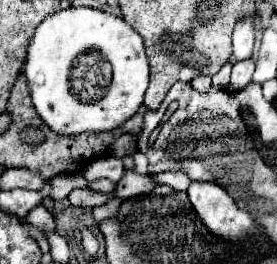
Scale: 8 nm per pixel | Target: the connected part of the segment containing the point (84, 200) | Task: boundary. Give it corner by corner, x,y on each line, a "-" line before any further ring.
74,189
68,195
68,201
76,207
98,207
98,205
104,205
108,199
110,199
110,195
102,195
92,189

